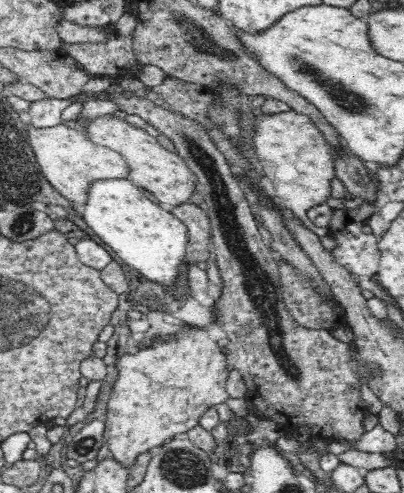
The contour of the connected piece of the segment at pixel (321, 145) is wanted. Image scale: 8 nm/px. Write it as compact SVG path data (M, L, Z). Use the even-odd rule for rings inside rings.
M292 110L254 115L252 124L254 155L272 183L274 200L307 223L306 211L316 204L326 204L331 192L330 179L336 174L327 139L308 116Z

